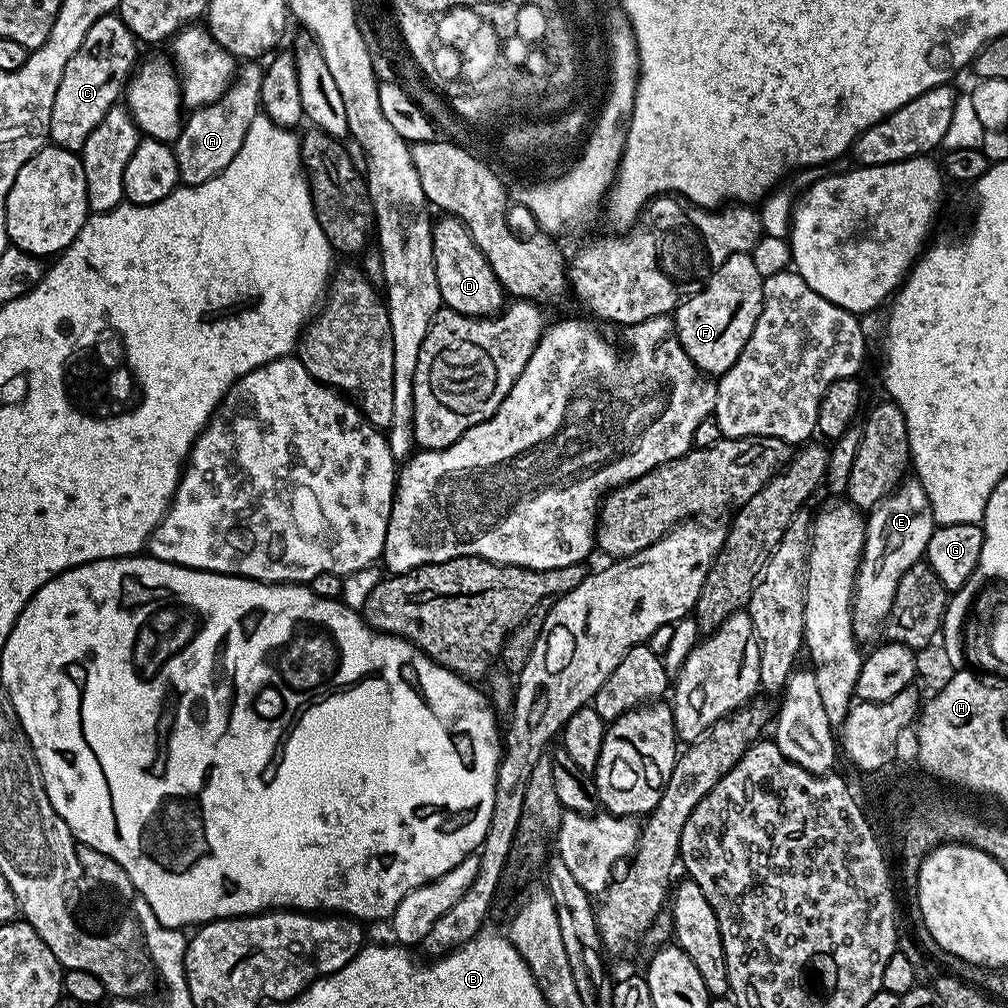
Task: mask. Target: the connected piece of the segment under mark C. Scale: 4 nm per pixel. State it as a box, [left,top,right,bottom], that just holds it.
[48,14,138,154]

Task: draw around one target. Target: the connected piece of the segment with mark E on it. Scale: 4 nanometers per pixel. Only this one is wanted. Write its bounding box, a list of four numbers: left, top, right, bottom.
[852,474,937,642]

